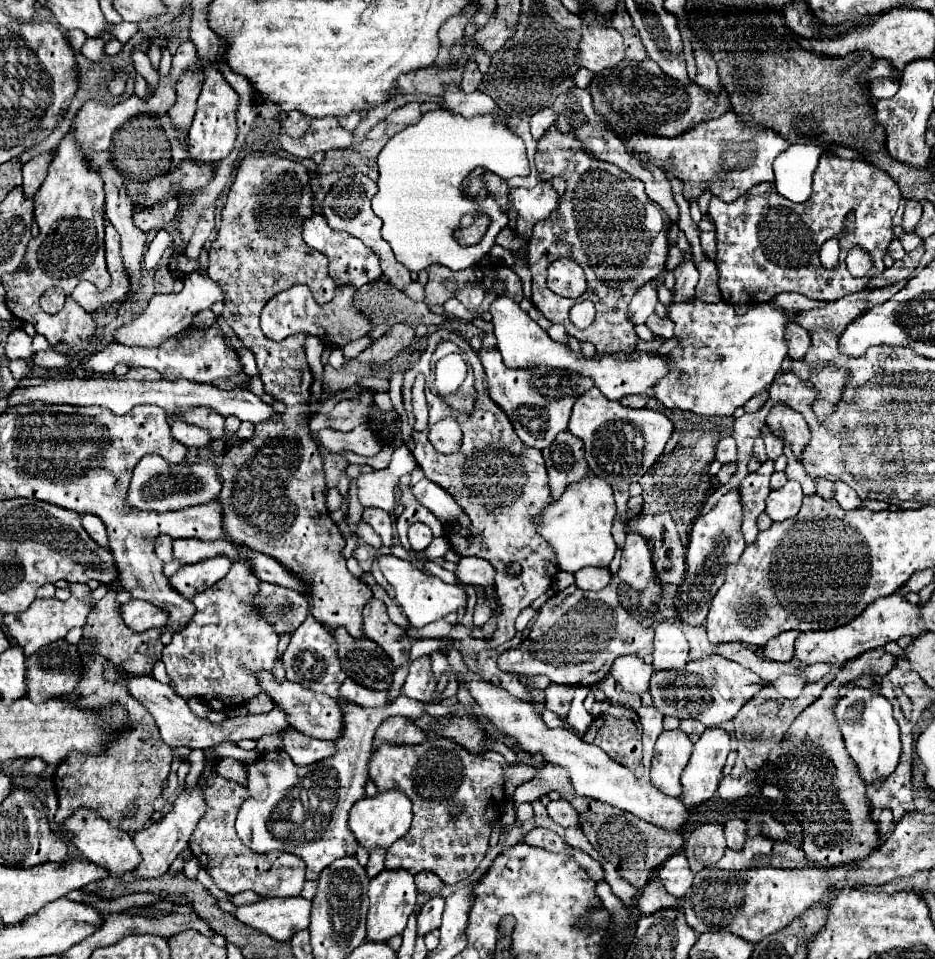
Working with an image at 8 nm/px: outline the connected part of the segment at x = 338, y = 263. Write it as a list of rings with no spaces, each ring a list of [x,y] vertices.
[[[315,213],[315,217],[307,219],[303,225],[303,239],[309,247],[321,251],[323,255],[327,255],[329,259],[329,273],[335,281],[335,285],[355,285],[355,289],[359,289],[361,285],[365,285],[367,281],[379,279],[381,277],[381,269],[379,269],[379,259],[377,255],[365,247],[357,237],[343,233],[343,231],[333,231],[327,225],[327,219],[319,213]]]

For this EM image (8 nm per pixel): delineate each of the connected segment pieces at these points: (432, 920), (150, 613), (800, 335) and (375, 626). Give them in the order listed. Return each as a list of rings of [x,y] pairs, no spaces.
[[[435,895],[421,907],[421,911],[417,915],[417,935],[427,935],[429,931],[433,931],[441,925],[443,905],[445,905],[445,897]]]
[[[131,599],[129,603],[121,605],[121,615],[123,621],[135,631],[145,631],[151,627],[165,629],[169,621],[169,613],[165,609],[157,609],[157,605],[139,599]]]
[[[789,325],[787,327],[787,339],[789,339],[789,357],[791,359],[803,359],[807,355],[807,351],[811,349],[813,341],[811,341],[811,333],[807,329],[803,329],[801,325]]]
[[[373,597],[367,603],[367,609],[363,609],[363,633],[383,647],[395,667],[409,659],[411,641],[407,633],[389,619],[387,605],[377,597]]]

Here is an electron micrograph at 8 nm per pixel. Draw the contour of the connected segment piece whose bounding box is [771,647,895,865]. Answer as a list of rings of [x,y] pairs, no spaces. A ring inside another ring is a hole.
[[[879,647],[845,663],[843,671],[823,689],[823,695],[801,711],[781,741],[781,755],[773,767],[771,783],[783,793],[787,807],[803,827],[805,855],[821,865],[843,865],[863,859],[881,839],[877,823],[871,819],[871,805],[865,799],[865,781],[845,751],[839,723],[835,721],[835,705],[843,685],[857,677],[857,669],[861,669],[861,675],[887,675],[893,659],[895,655]]]

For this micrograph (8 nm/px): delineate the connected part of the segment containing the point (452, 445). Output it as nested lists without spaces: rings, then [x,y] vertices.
[[[453,417],[441,419],[429,429],[429,441],[439,453],[453,453],[461,445],[461,429]]]

